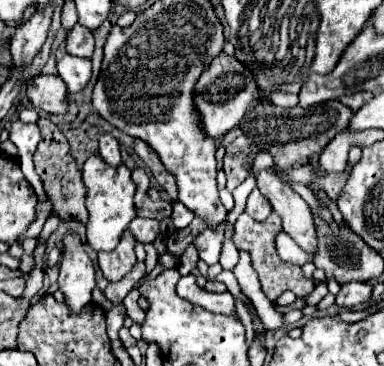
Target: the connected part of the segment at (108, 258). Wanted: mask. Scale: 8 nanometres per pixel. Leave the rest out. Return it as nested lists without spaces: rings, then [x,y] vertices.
[[[124,231],[118,247],[110,253],[98,253],[98,265],[102,275],[108,281],[120,281],[136,263],[136,255],[134,255],[134,235],[130,231]]]

